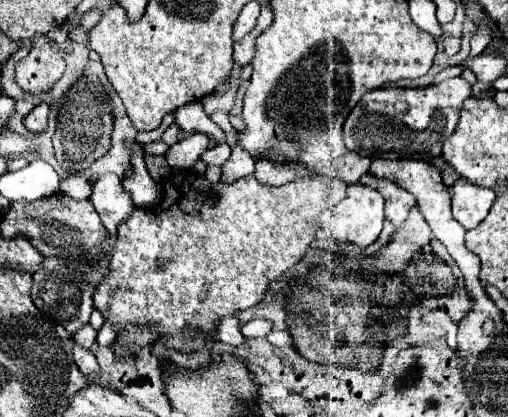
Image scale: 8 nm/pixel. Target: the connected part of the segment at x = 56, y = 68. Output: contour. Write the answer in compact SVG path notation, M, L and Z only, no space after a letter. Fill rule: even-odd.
M43 35L35 39L29 55L17 63L17 83L23 91L45 93L63 75L65 59L57 43L47 41Z

